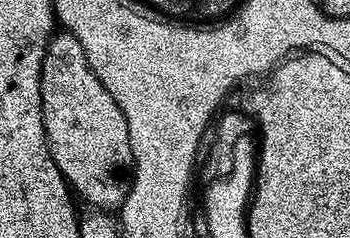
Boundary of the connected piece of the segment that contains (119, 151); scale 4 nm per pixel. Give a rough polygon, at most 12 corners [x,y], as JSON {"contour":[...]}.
{"contour":[[67,31],[40,72],[48,150],[71,192],[119,210],[126,115]]}

